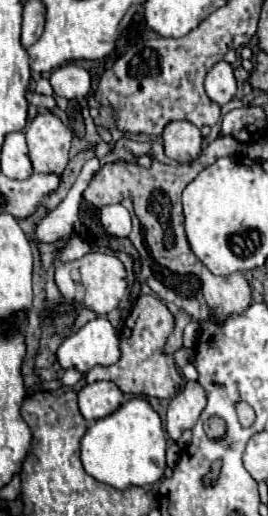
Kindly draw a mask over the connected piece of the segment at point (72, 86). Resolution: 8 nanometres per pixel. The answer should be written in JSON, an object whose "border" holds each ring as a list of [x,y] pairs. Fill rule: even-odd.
{"border":[[[65,63],[65,65],[57,67],[51,73],[49,83],[51,83],[55,95],[65,97],[65,99],[77,99],[77,101],[85,99],[91,89],[89,73],[77,63]]]}

